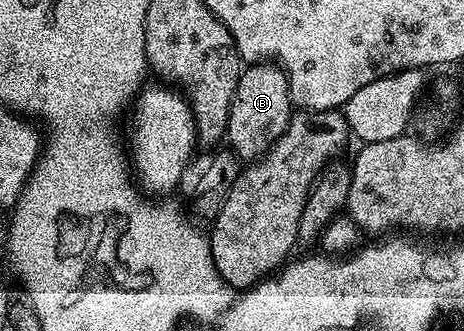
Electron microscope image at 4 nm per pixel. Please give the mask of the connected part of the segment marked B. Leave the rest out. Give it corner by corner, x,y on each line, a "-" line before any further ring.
254,63
243,68
240,79
236,83
234,97
230,100
230,118
226,124
224,134
229,148
234,150
234,154
243,162
253,163
267,153
275,139
286,130
286,124
290,122
292,116
292,102
290,100
290,81
286,78
286,73
273,63

